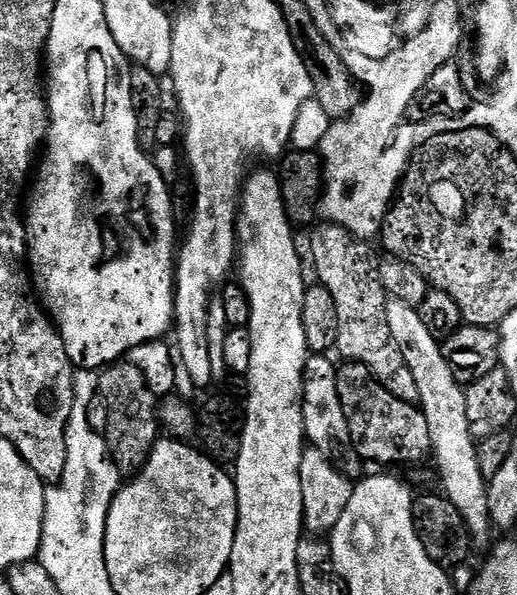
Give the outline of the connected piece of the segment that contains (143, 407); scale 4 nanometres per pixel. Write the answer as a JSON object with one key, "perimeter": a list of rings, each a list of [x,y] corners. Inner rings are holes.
{"perimeter":[[[134,362],[108,365],[100,376],[101,381],[98,382],[96,391],[105,399],[109,411],[107,426],[103,433],[104,439],[109,441],[109,451],[118,469],[136,469],[145,463],[145,457],[159,439],[159,398],[151,398],[151,394],[147,394],[146,386],[143,386],[144,376],[139,376],[139,370],[135,370]],[[133,410],[139,410],[139,422],[135,420]]]}

